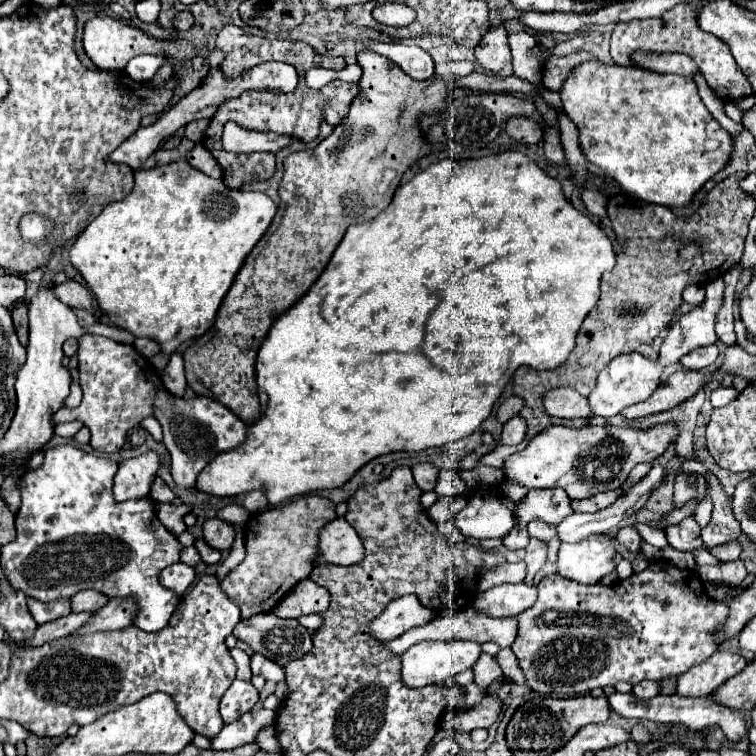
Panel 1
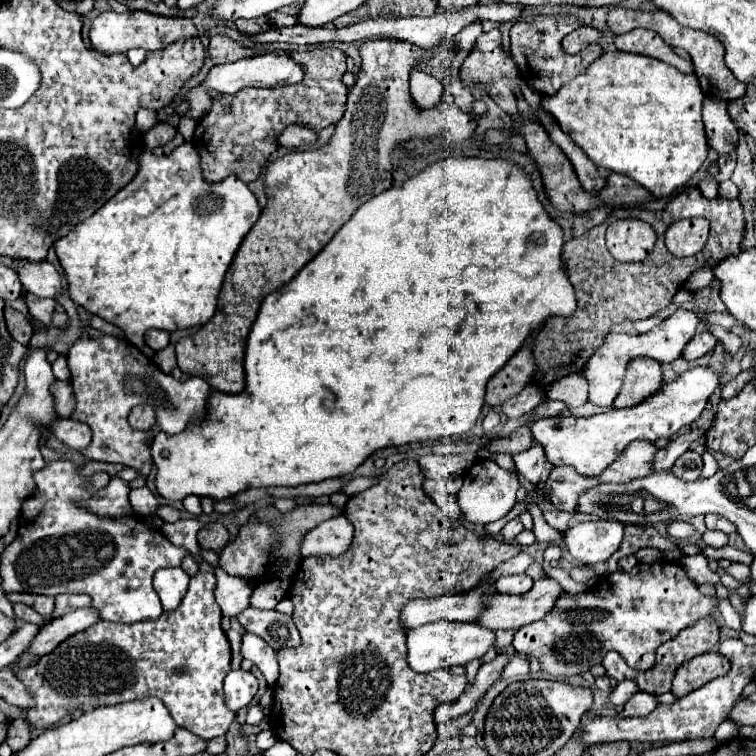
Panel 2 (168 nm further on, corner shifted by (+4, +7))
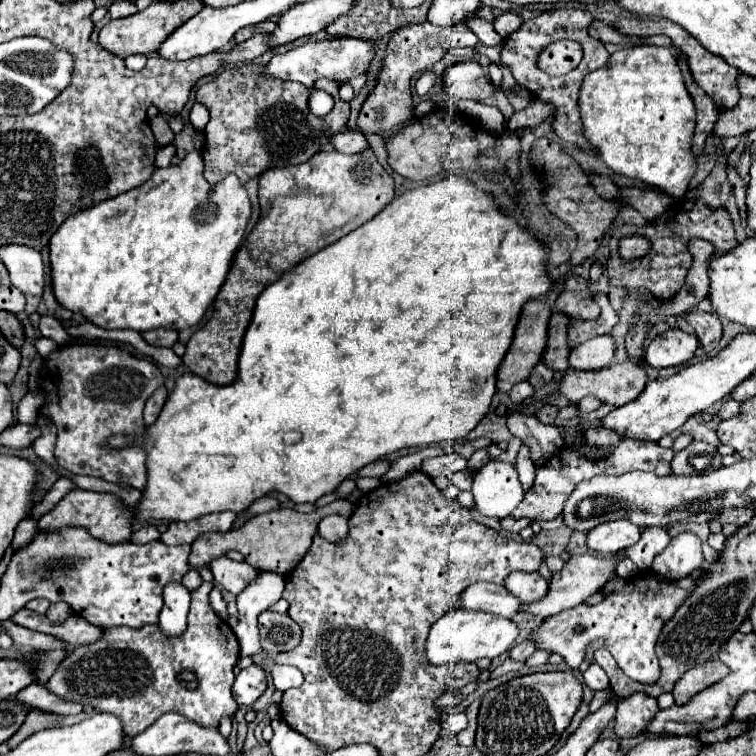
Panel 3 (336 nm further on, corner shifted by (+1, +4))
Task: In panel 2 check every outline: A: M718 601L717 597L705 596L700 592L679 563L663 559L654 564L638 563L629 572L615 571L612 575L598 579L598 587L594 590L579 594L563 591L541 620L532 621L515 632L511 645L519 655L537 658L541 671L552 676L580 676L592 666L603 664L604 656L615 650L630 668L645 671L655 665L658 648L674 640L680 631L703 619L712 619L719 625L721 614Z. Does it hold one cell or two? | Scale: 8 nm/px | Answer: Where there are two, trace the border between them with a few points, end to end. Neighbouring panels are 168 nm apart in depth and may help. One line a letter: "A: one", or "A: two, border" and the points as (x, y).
A: one

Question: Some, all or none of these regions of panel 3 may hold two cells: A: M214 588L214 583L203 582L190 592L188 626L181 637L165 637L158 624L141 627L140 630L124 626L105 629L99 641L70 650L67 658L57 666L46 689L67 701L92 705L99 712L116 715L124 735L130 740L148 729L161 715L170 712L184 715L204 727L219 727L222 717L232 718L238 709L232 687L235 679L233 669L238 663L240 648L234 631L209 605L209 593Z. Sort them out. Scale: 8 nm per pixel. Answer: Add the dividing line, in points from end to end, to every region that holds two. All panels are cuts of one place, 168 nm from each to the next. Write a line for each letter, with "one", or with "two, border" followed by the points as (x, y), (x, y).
A: one

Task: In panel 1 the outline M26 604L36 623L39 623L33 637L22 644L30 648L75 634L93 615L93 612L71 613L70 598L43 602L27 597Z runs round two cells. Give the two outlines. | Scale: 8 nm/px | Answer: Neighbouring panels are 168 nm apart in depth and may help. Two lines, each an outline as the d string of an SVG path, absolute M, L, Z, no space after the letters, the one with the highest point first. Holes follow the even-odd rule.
M27 597L26 604L36 623L44 624L61 619L71 613L70 598L55 599L54 601L38 601Z
M93 612L70 613L61 619L38 624L33 637L25 640L22 645L32 648L44 645L44 642L49 643L49 641L75 634L79 627L91 620L91 615L93 615Z

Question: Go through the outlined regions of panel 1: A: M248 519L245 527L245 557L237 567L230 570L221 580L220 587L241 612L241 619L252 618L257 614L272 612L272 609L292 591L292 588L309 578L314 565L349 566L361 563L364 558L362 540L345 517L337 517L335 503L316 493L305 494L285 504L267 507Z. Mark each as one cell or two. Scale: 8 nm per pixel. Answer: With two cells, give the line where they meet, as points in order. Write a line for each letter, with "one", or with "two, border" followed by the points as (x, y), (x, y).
A: two, border (337, 518), (329, 521), (318, 532), (317, 552), (313, 558), (314, 564)

